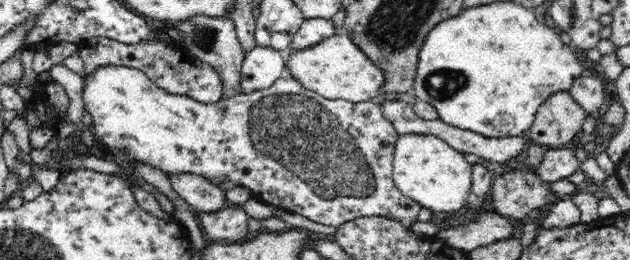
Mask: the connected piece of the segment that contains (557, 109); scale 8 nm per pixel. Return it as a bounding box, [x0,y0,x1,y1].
[529,91,587,148]

